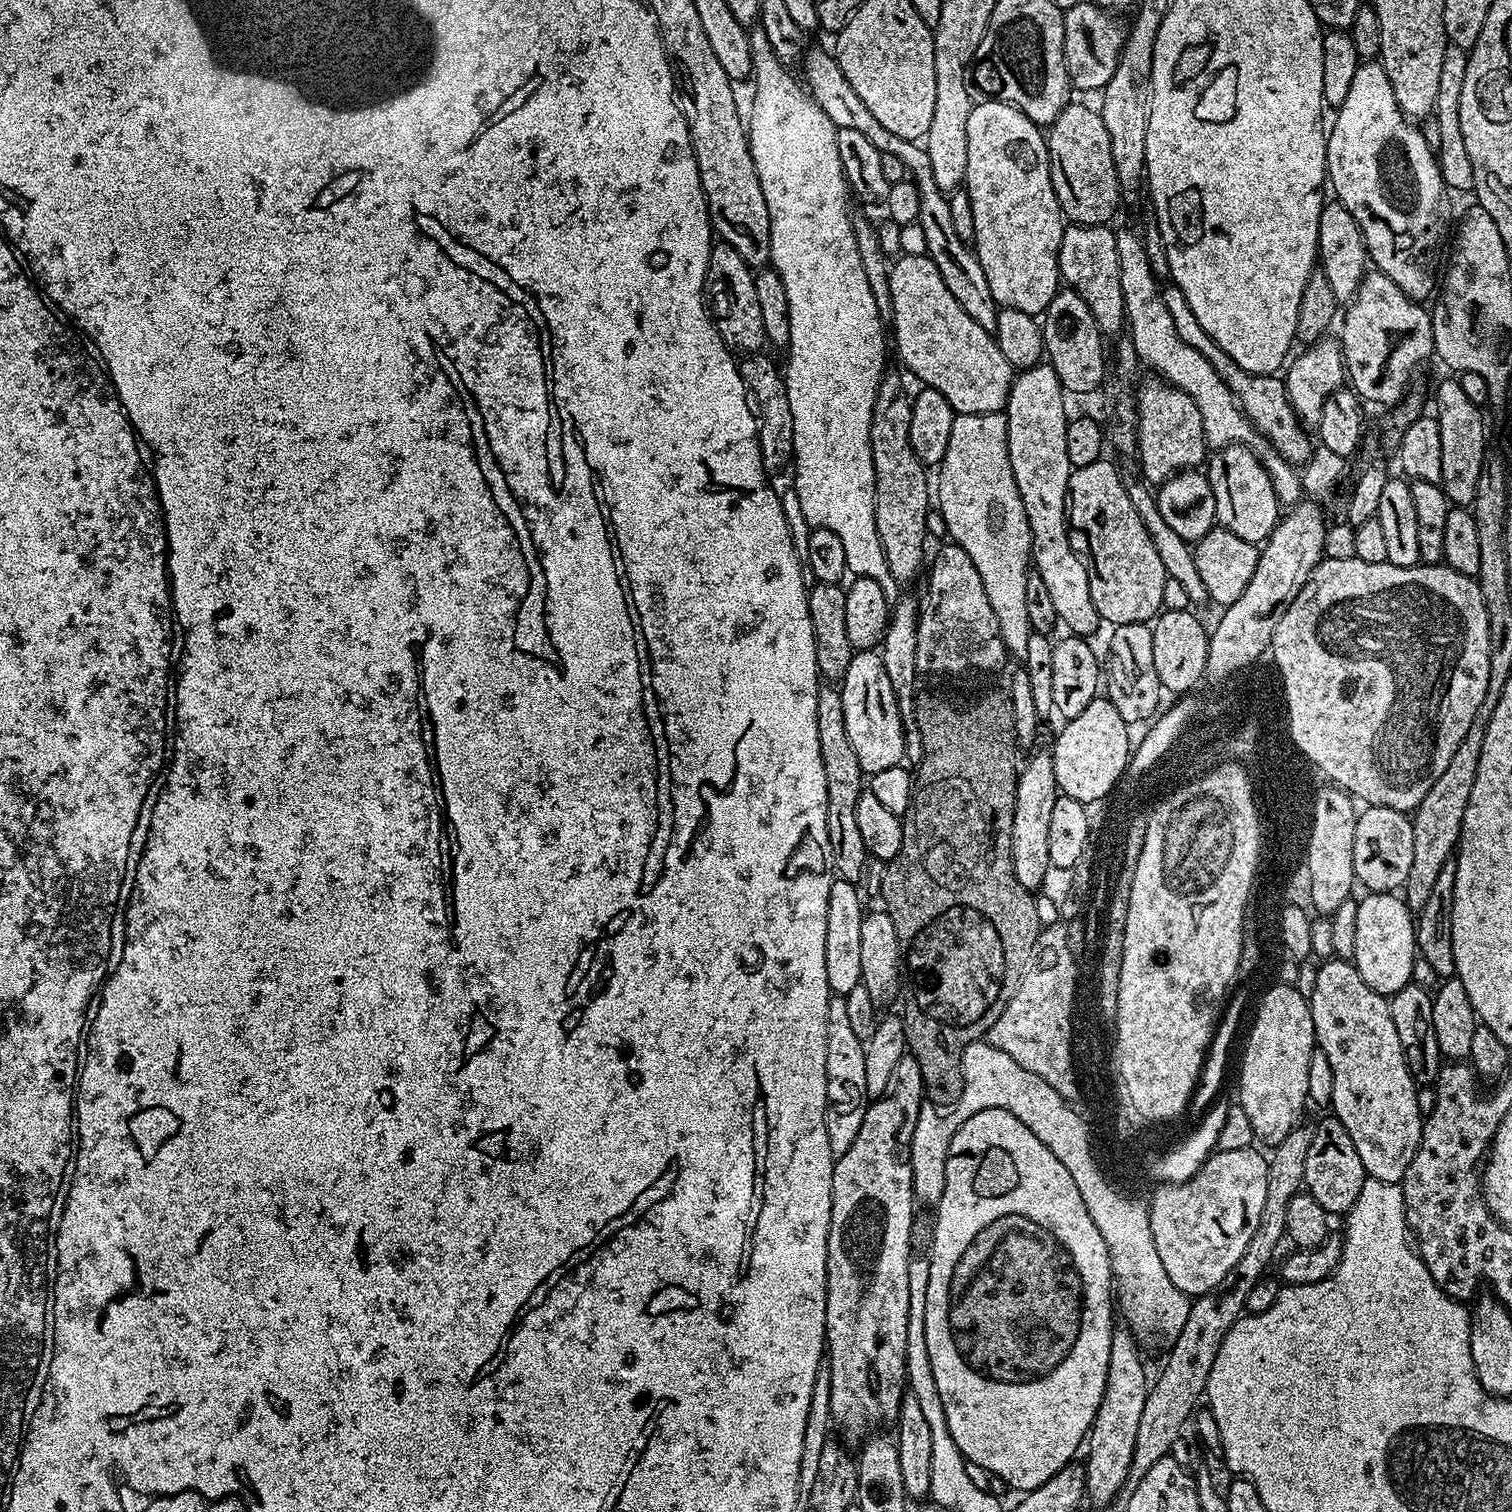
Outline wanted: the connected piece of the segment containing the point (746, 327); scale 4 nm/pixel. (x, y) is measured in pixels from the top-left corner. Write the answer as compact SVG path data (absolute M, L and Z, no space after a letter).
M713 243L704 279L704 295L712 322L729 350L736 354L756 354L763 349L760 347L765 347L762 306L758 306L758 294L754 290L754 272L734 246Z

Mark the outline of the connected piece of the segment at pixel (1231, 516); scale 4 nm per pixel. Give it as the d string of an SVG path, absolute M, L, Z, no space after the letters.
M1228 444L1225 448L1215 449L1207 461L1206 475L1214 490L1217 521L1234 534L1238 534L1238 538L1246 538L1246 542L1251 544L1259 545L1267 540L1268 535L1276 529L1282 515L1282 505L1276 497L1270 474L1264 469L1264 464L1257 458L1256 453L1246 444Z

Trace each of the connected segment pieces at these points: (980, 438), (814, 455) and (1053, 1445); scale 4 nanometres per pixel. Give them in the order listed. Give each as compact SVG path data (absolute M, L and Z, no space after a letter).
M987 412L986 414L957 414L954 418L954 426L950 430L950 446L946 446L946 454L944 460L938 465L940 472L940 481L935 481L934 496L940 499L940 516L944 519L944 524L948 528L952 528L951 539L957 544L961 544L966 550L966 554L970 554L970 558L974 558L974 567L978 569L978 574L982 578L982 586L986 586L986 598L990 598L990 606L994 610L994 618L998 618L998 630L1002 634L1002 642L1009 657L1016 656L1022 658L1026 654L1026 642L1030 642L1030 634L1032 627L1030 626L1030 618L1026 615L1026 578L1032 564L1032 531L1030 530L1030 522L1026 518L1026 510L1022 506L1022 498L1020 491L1016 485L1016 479L1011 472L1010 454L1008 453L1007 442L1007 418L1004 412Z
M756 26L749 31L748 41L752 47L752 75L751 79L756 80L756 97L752 100L752 117L747 117L747 133L748 133L748 144L752 147L752 157L754 158L754 166L758 170L758 182L762 186L762 194L766 198L766 210L770 214L770 254L772 259L770 261L771 267L776 271L776 273L784 279L784 285L786 286L786 302L790 306L790 342L786 349L786 355L788 355L788 365L783 365L782 375L784 377L784 385L786 386L786 394L790 398L790 414L794 418L794 446L792 447L792 459L794 461L794 469L796 468L796 483L794 483L794 489L798 496L800 503L802 504L802 511L806 516L806 522L809 523L811 529L813 528L829 528L834 530L834 534L838 534L838 539L842 542L842 547L846 549L846 566L848 567L848 572L851 573L853 577L861 576L862 578L874 578L874 582L878 582L878 586L882 586L882 594L886 594L886 598L890 602L897 601L902 596L901 585L896 583L894 574L890 574L890 566L886 566L886 554L882 550L882 542L878 538L878 526L874 522L874 502L876 501L876 475L874 474L874 462L872 461L872 443L870 442L870 422L872 421L872 415L874 414L874 398L876 397L876 391L880 385L880 380L884 376L886 371L886 365L884 365L884 328L886 332L885 321L880 319L880 311L878 306L874 302L874 294L870 294L870 282L866 282L866 270L862 270L862 258L858 255L858 242L854 238L854 230L852 229L852 217L853 213L848 212L848 196L850 200L850 189L848 187L848 179L844 177L844 171L842 170L842 158L838 158L838 142L836 141L836 129L837 126L834 122L830 122L830 118L826 118L826 114L822 109L816 105L816 101L812 98L812 93L808 91L807 87L799 79L798 81L792 77L793 69L778 58L778 54L774 54L774 46L770 46L770 38L766 38L766 30L762 27Z
M1001 1108L982 1110L978 1114L966 1118L966 1122L962 1122L962 1126L958 1126L958 1134L954 1134L954 1138L950 1142L950 1150L948 1151L946 1186L935 1212L936 1220L934 1220L935 1232L933 1234L932 1249L927 1257L930 1262L930 1283L926 1286L926 1351L930 1354L930 1370L934 1370L934 1382L938 1386L938 1393L941 1394L942 1407L946 1414L946 1426L949 1427L951 1438L954 1438L958 1450L961 1451L969 1465L974 1466L974 1464L977 1464L978 1467L985 1468L985 1473L988 1476L999 1476L1009 1484L1012 1490L1016 1492L1018 1490L1020 1494L1030 1493L1035 1488L1041 1487L1044 1482L1049 1482L1050 1478L1058 1474L1058 1470L1069 1467L1075 1461L1072 1459L1075 1458L1076 1451L1079 1448L1081 1451L1096 1417L1098 1406L1102 1402L1108 1363L1110 1362L1112 1329L1114 1327L1114 1321L1112 1321L1112 1308L1114 1312L1114 1277L1112 1275L1112 1263L1108 1260L1106 1242L1102 1238L1098 1226L1094 1226L1094 1218L1090 1218L1090 1214L1086 1210L1086 1202L1082 1202L1082 1194L1078 1194L1078 1186L1074 1186L1074 1178L1070 1178L1070 1170L1066 1170L1066 1166L1062 1162L1058 1162L1058 1158L1054 1158L1054 1154L1050 1154L1048 1147L1042 1142L1038 1142L1036 1135L1026 1126L1022 1126L1022 1122L1018 1122L1018 1118L1014 1118L1014 1114L1010 1114Z

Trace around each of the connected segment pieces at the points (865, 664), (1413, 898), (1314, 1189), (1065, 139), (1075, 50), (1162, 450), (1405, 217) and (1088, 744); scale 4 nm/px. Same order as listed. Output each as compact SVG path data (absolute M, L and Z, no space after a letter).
M860 650L855 653L850 662L850 670L846 670L842 683L839 685L840 697L842 698L842 714L846 718L846 734L850 736L850 743L854 746L854 751L858 754L858 763L864 774L871 774L878 770L890 770L897 767L905 759L905 745L903 724L899 718L898 704L895 701L894 689L890 684L889 675L886 674L886 667L883 666L883 658L881 653L876 650Z
M1424 798L1414 810L1412 829L1414 830L1413 862L1404 885L1405 904L1413 912L1431 903L1430 893L1434 890L1435 879L1441 874L1442 866L1453 857L1459 845L1462 822L1465 818L1467 800L1428 800Z
M1328 1114L1328 1117L1312 1128L1312 1141L1310 1142L1310 1151L1306 1153L1306 1170L1304 1171L1304 1188L1307 1195L1318 1202L1328 1213L1347 1214L1358 1202L1358 1194L1362 1194L1362 1186L1366 1179L1366 1173L1362 1166L1362 1158L1358 1158L1358 1150L1354 1150L1354 1142L1350 1142L1350 1134L1346 1134L1346 1126L1336 1119L1335 1115Z
M1068 103L1047 129L1046 139L1052 185L1060 211L1073 224L1107 225L1116 207L1122 204L1122 193L1110 154L1110 134L1106 134L1106 122L1102 122L1099 111L1084 104Z
M1081 2L1078 6L1064 12L1064 61L1068 67L1068 82L1080 92L1099 93L1114 78L1120 51L1126 35L1125 25L1115 20L1111 11L1100 8L1095 2Z
M1159 378L1151 379L1145 384L1143 381L1138 388L1136 450L1140 468L1144 471L1143 479L1149 485L1159 486L1179 472L1199 469L1206 460L1206 445L1202 414L1195 402L1172 384Z
M1361 62L1358 70L1354 74L1354 83L1350 86L1350 94L1346 98L1346 102L1335 113L1336 121L1331 121L1330 131L1327 133L1328 138L1328 174L1327 179L1330 181L1330 188L1336 191L1335 199L1342 206L1346 206L1346 210L1350 210L1350 214L1354 218L1354 222L1360 228L1360 233L1364 235L1364 241L1368 247L1368 254L1371 263L1375 265L1379 271L1384 272L1394 282L1394 286L1398 286L1398 290L1402 290L1402 294L1406 294L1410 299L1417 302L1427 301L1427 296L1432 291L1435 293L1438 288L1438 276L1436 280L1436 263L1440 260L1440 251L1444 248L1444 239L1449 239L1450 229L1454 224L1454 216L1452 220L1452 200L1450 190L1446 186L1446 182L1442 178L1442 170L1440 169L1440 161L1437 153L1429 146L1424 137L1423 131L1419 127L1416 128L1411 119L1404 115L1404 111L1398 106L1398 102L1394 98L1394 90L1390 86L1390 78L1386 78L1386 70L1383 64L1379 62Z
M1107 698L1092 700L1078 718L1063 726L1065 728L1056 736L1056 745L1050 748L1057 789L1085 806L1108 798L1128 767L1130 726Z

